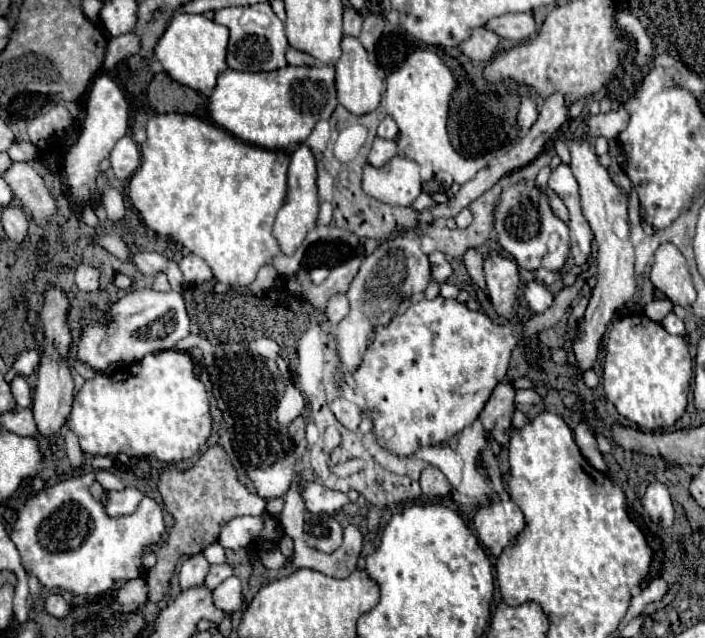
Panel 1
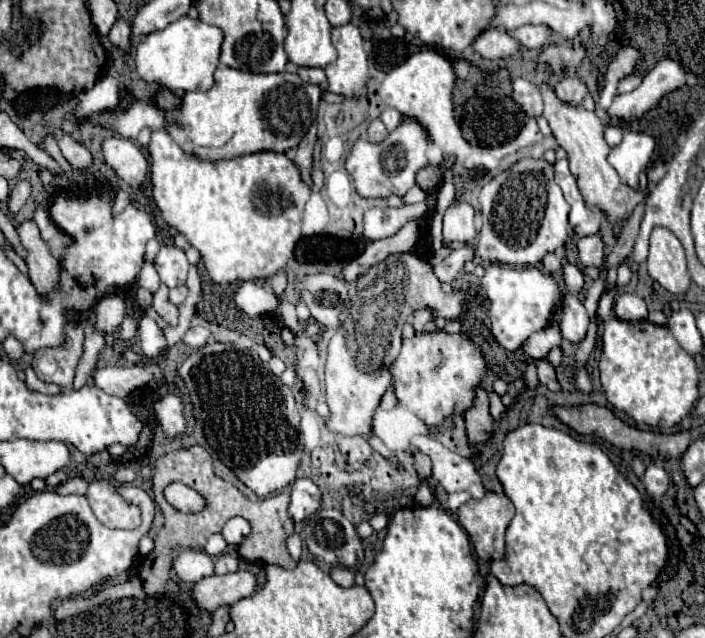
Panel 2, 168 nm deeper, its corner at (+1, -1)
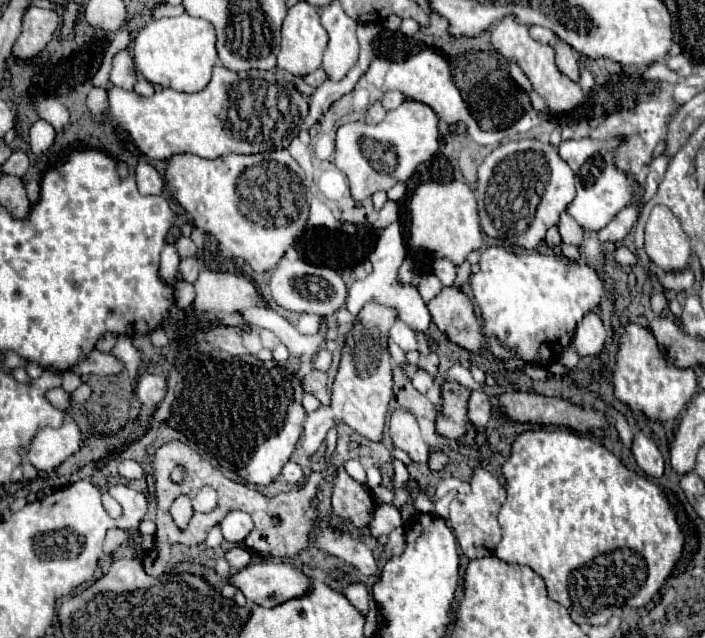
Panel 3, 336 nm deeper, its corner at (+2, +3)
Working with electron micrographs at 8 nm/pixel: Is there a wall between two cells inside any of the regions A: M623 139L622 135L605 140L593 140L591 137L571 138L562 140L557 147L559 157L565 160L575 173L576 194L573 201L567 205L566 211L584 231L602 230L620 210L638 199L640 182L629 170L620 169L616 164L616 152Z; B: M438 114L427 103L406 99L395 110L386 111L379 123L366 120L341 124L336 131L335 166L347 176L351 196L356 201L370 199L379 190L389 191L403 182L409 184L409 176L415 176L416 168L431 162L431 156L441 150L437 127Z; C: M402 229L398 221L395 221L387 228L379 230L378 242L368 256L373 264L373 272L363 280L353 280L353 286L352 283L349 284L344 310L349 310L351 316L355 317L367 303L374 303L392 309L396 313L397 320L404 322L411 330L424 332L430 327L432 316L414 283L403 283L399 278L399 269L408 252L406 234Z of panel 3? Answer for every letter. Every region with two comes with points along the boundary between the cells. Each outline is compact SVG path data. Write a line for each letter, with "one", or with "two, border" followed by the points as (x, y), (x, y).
A: one
B: one
C: one

